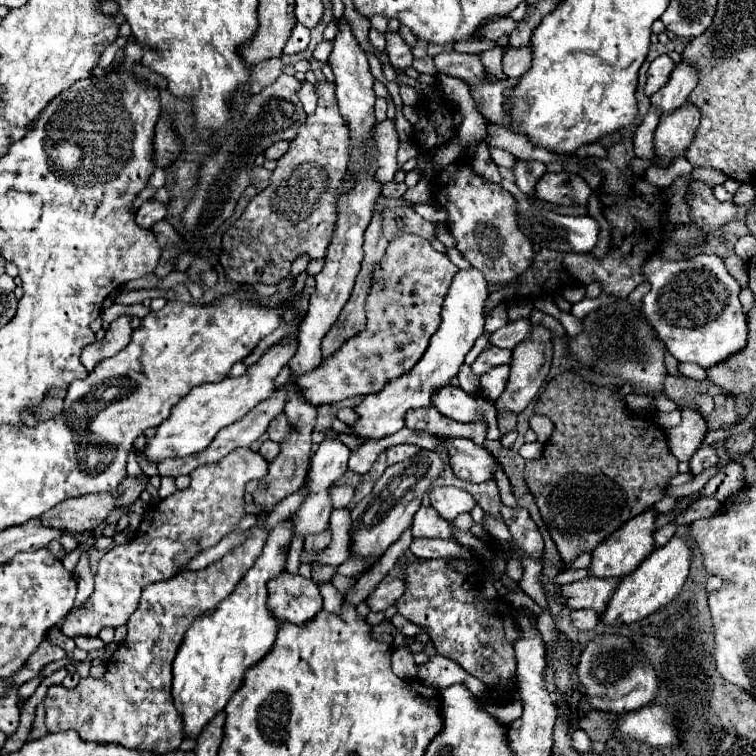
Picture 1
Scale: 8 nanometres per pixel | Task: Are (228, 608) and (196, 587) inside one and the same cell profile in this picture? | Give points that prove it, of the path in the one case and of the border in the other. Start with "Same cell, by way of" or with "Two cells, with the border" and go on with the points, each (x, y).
Two cells, with the border (181, 643), (193, 621), (198, 616), (216, 609), (219, 603), (233, 592), (233, 589), (241, 582), (245, 573), (253, 567), (256, 561)

